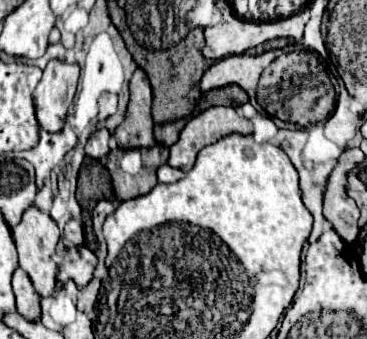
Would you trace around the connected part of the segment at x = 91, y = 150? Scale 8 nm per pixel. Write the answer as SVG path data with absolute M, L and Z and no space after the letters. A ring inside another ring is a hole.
M101 128L97 130L89 140L87 140L87 146L85 146L85 154L95 158L95 160L101 160L109 154L109 132L107 128Z

